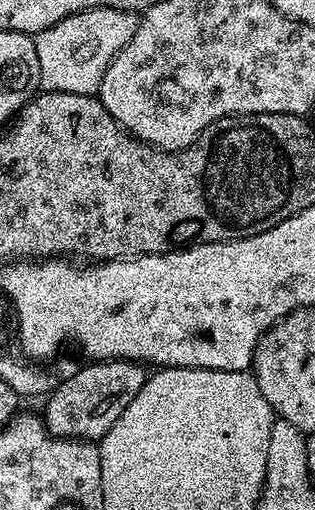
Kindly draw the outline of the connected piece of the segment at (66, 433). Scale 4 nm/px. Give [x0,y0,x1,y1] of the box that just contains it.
[43,358,147,443]

